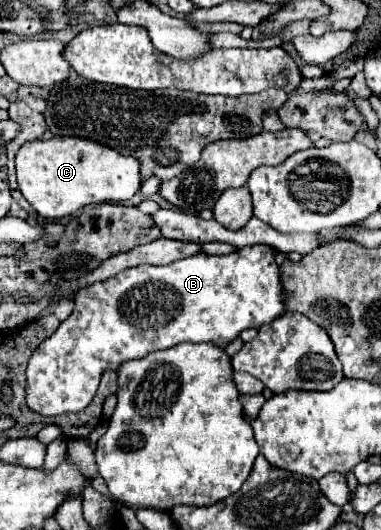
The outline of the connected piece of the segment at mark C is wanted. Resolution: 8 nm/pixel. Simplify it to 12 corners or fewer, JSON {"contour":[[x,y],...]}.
{"contour":[[84,138],[26,142],[22,196],[64,218],[140,190],[140,162]]}

